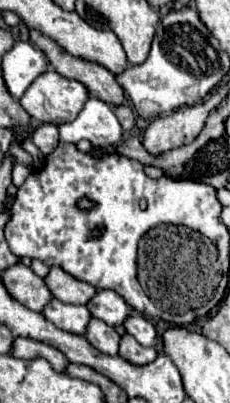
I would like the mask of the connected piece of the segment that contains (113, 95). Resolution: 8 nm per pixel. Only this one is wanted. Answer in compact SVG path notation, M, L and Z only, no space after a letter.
M31 30L31 40L39 50L43 50L47 60L53 64L53 68L61 76L81 82L89 90L91 96L95 96L103 102L109 102L111 106L121 106L125 102L123 88L117 84L115 76L105 66L73 58L71 54L61 50L51 38L47 38L35 30Z

